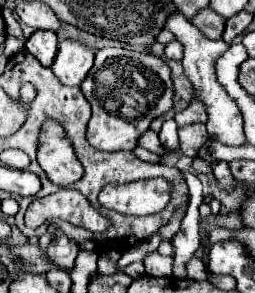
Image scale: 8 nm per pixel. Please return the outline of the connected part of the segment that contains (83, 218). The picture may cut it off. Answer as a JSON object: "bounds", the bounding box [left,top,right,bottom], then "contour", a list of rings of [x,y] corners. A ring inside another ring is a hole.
{"bounds":[25,189,111,233],"contour":[[[59,189],[53,195],[33,199],[25,213],[27,227],[39,227],[45,221],[67,221],[95,233],[105,231],[111,223],[89,205],[89,201],[75,189]]]}

